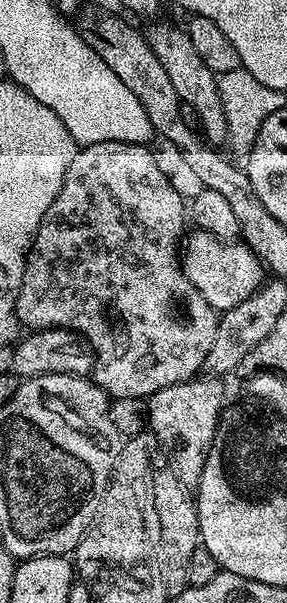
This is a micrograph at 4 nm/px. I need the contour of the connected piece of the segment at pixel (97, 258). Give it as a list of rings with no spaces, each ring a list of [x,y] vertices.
[[[109,141],[108,143],[96,143],[95,145],[83,145],[75,152],[72,163],[68,163],[66,178],[62,184],[62,189],[56,195],[52,207],[44,215],[34,238],[38,240],[38,257],[46,253],[46,261],[82,261],[86,269],[90,269],[90,277],[98,281],[98,289],[90,289],[90,301],[94,297],[102,297],[106,293],[106,345],[98,345],[98,350],[93,352],[94,367],[92,370],[92,380],[94,384],[100,386],[107,397],[111,399],[149,399],[156,391],[164,387],[172,387],[181,381],[189,381],[195,376],[197,369],[201,370],[206,363],[208,347],[212,347],[212,339],[216,339],[216,327],[218,326],[219,314],[192,287],[188,275],[184,275],[180,264],[180,242],[183,240],[184,232],[182,228],[188,225],[188,209],[184,204],[184,197],[174,190],[172,182],[166,178],[164,170],[158,166],[158,161],[149,153],[146,145],[133,145],[127,141]]]

